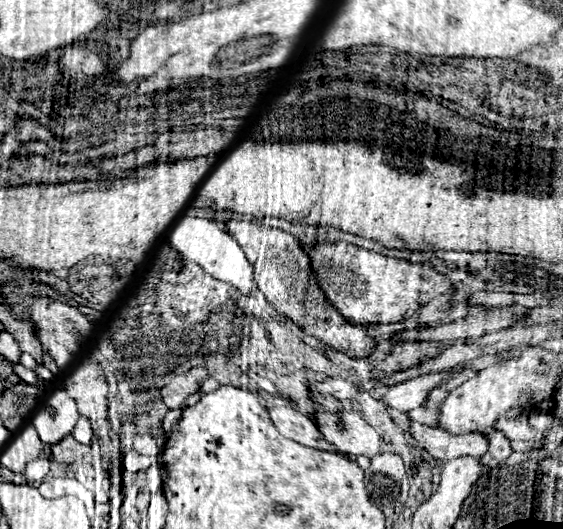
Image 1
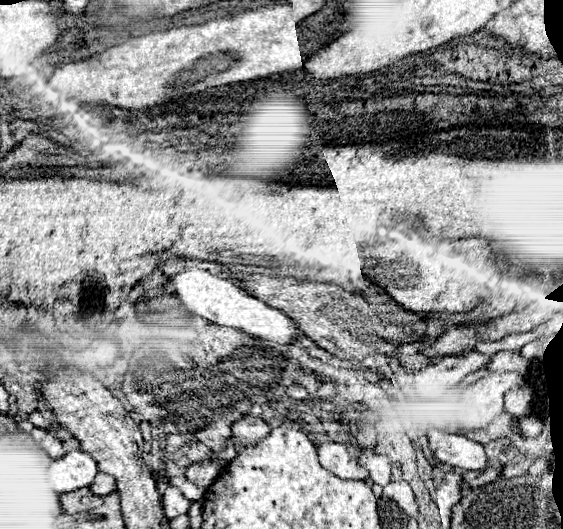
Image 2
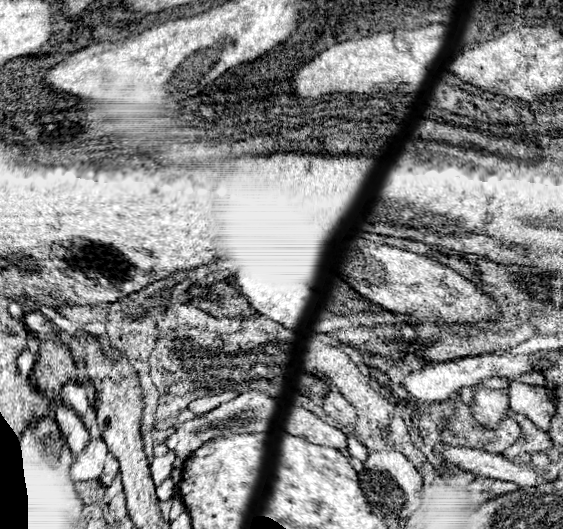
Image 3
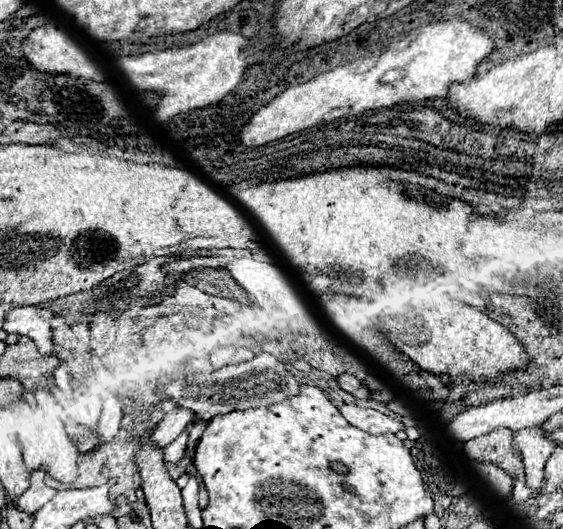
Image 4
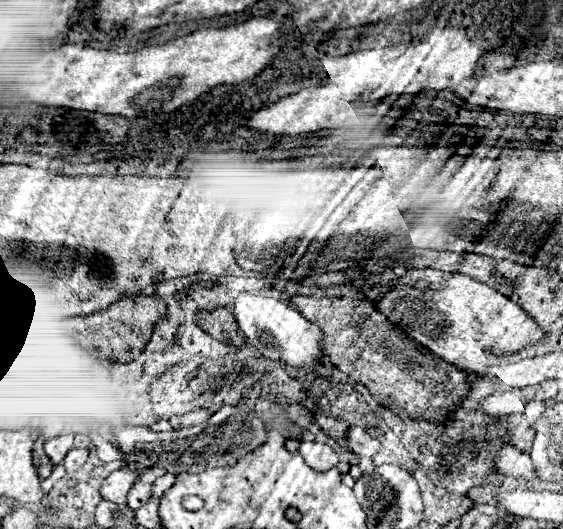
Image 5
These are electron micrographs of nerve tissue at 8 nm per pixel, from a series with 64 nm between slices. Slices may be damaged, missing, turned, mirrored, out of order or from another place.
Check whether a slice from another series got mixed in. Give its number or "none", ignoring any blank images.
none

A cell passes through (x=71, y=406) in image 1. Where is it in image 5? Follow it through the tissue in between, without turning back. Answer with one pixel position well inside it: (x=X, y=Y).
(x=58, y=447)

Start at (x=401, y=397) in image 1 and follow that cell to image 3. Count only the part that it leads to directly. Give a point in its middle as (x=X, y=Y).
(x=436, y=383)

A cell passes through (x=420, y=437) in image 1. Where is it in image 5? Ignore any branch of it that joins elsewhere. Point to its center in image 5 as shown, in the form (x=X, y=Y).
(x=559, y=507)

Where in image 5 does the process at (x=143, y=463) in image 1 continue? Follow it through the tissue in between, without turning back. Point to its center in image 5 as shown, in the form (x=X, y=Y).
(x=115, y=490)

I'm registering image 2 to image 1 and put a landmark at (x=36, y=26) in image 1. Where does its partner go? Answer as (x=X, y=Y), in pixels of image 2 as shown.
(x=6, y=44)

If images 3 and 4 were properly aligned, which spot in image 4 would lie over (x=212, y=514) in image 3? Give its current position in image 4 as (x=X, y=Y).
(x=224, y=485)

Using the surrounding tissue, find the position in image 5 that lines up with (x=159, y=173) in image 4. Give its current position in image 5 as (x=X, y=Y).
(x=150, y=178)

